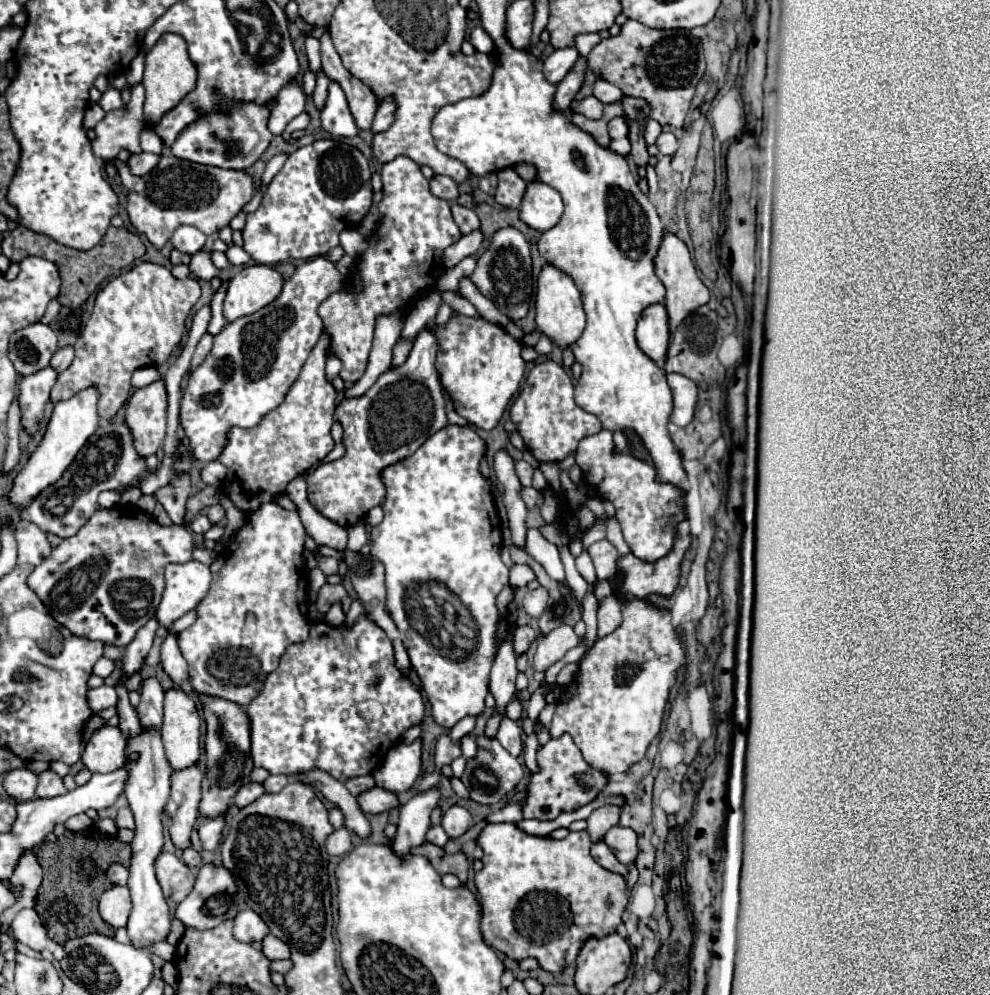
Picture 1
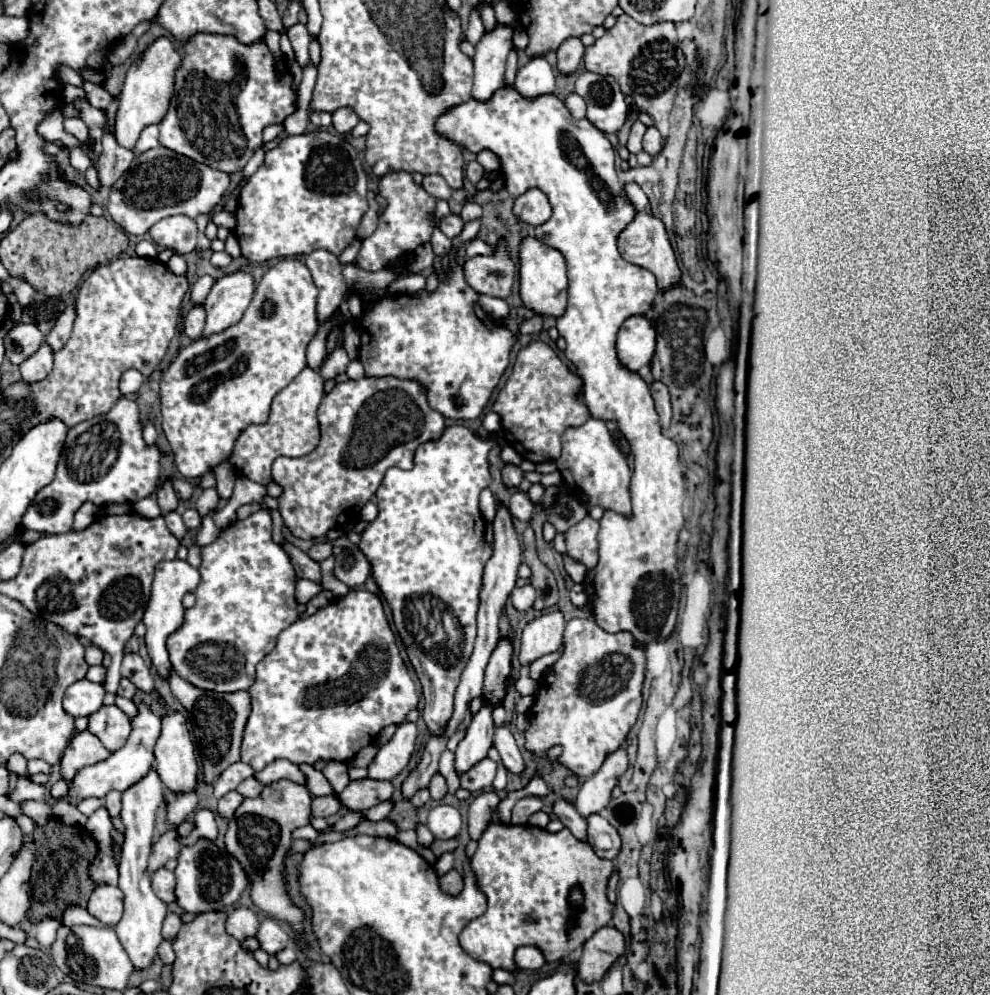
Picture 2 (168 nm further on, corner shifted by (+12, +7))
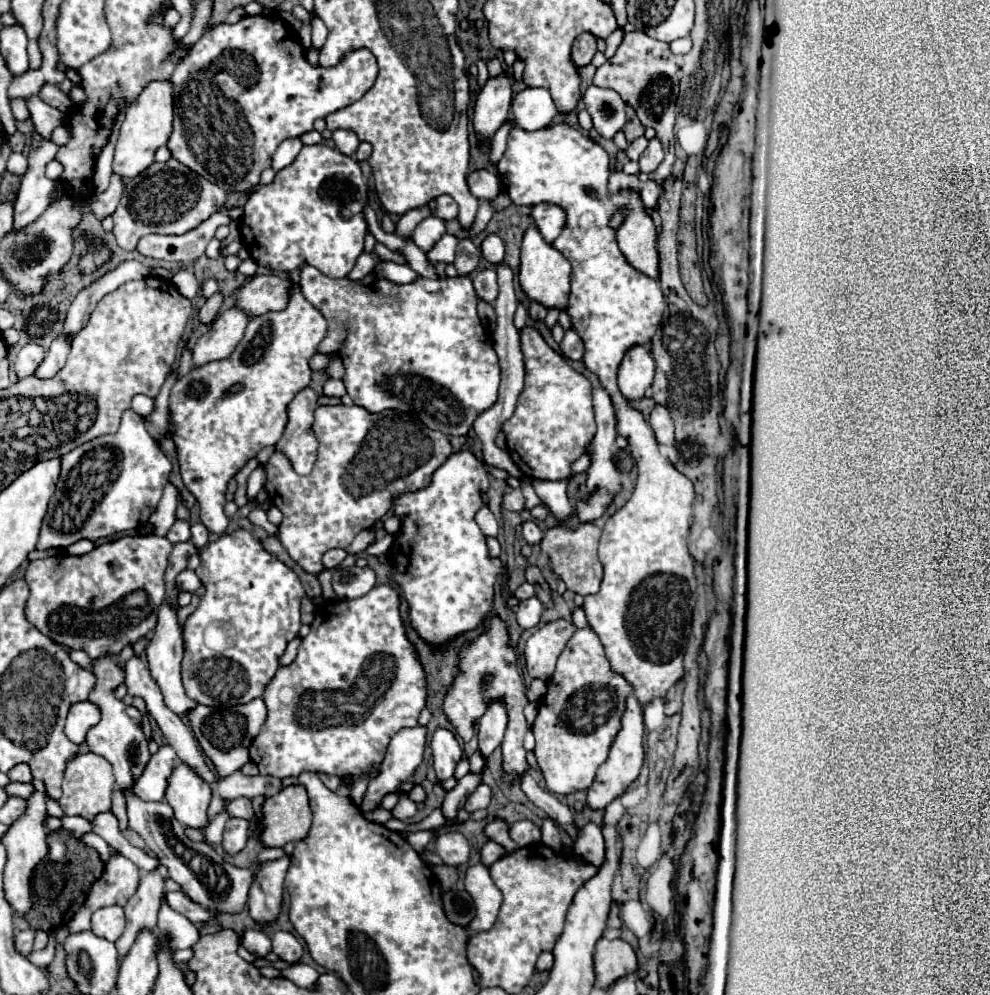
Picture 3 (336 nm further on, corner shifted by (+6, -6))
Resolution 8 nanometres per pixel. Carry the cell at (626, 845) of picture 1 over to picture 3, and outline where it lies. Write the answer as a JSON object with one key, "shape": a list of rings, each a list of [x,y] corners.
{"shape":[[[585,824],[579,830],[579,840],[575,840],[573,844],[573,854],[579,856],[579,860],[601,866],[605,860],[605,840],[601,828],[595,824]]]}

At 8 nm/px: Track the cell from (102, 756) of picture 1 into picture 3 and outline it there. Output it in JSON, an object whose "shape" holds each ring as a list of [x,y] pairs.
{"shape":[[[93,752],[79,754],[75,756],[65,770],[65,780],[63,780],[63,796],[59,800],[59,806],[67,816],[83,816],[85,820],[93,820],[97,814],[111,810],[111,792],[115,788],[115,778],[111,764]]]}

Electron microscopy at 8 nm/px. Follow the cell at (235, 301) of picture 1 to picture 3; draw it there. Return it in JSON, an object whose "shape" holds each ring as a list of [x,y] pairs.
{"shape":[[[237,308],[219,314],[211,328],[193,346],[193,366],[199,368],[215,360],[225,360],[243,338],[247,322],[247,314]]]}

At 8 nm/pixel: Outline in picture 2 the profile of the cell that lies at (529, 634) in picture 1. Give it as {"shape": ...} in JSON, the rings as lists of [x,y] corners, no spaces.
{"shape":[[[501,637],[485,669],[483,697],[489,697],[495,705],[505,697],[505,679],[509,677],[511,671],[511,653],[513,653],[513,639]]]}

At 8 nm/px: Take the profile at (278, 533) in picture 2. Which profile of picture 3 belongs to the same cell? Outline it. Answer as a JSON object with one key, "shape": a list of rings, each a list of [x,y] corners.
{"shape":[[[259,506],[251,510],[251,514],[249,514],[249,520],[251,520],[253,524],[261,526],[261,528],[263,528],[267,534],[277,534],[277,526],[273,526],[273,524],[267,520],[267,514],[265,514],[265,510],[261,510]]]}

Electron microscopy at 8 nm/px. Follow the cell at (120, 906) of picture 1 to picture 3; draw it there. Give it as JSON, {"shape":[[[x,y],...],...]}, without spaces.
{"shape":[[[121,906],[99,908],[93,912],[91,932],[95,932],[95,936],[115,942],[123,934],[123,930],[125,930],[125,914]]]}

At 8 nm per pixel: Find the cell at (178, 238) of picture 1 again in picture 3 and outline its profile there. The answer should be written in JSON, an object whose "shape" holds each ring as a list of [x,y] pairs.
{"shape":[[[219,210],[219,212],[215,212],[215,216],[211,216],[201,226],[197,226],[195,230],[191,230],[187,234],[143,236],[143,240],[139,240],[139,244],[137,244],[137,252],[143,256],[169,260],[169,262],[193,262],[205,254],[205,248],[207,248],[209,240],[215,236],[215,230],[229,222],[231,222],[231,218],[227,216],[227,212]]]}

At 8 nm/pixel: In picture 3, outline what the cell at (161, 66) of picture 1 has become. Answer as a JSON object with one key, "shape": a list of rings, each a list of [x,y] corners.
{"shape":[[[151,82],[143,88],[137,100],[127,108],[123,124],[119,128],[119,140],[115,144],[113,172],[123,180],[135,178],[139,172],[153,164],[157,148],[165,146],[173,130],[173,86],[171,82]]]}

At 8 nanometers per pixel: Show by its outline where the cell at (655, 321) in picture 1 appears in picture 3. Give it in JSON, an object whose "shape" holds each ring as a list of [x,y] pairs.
{"shape":[[[633,346],[619,366],[619,390],[631,402],[647,394],[653,382],[655,362],[645,346]]]}

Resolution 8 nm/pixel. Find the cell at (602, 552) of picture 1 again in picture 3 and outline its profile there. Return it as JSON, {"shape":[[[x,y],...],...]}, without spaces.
{"shape":[[[555,524],[551,528],[543,530],[541,550],[549,556],[551,572],[565,582],[567,590],[587,596],[595,594],[599,590],[601,578],[603,578],[603,566],[597,558],[597,544],[601,538],[601,530],[595,524],[579,524],[577,528],[571,528],[567,524]]]}

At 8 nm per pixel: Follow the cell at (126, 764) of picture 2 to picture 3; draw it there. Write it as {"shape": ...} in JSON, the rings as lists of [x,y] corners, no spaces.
{"shape":[[[161,746],[157,754],[151,756],[149,764],[143,770],[143,776],[135,782],[133,790],[141,800],[163,800],[167,790],[167,780],[179,764],[175,750],[171,746]]]}

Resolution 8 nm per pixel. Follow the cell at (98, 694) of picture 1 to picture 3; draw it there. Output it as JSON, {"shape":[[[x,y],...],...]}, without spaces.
{"shape":[[[89,700],[73,704],[67,714],[67,722],[65,722],[65,736],[73,740],[75,744],[81,744],[85,740],[87,730],[95,726],[99,720],[101,720],[101,712]]]}

